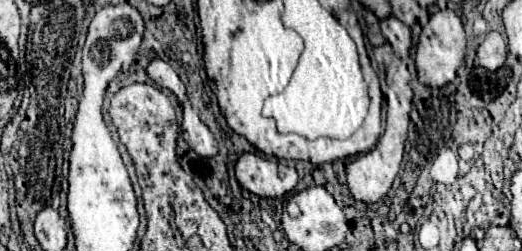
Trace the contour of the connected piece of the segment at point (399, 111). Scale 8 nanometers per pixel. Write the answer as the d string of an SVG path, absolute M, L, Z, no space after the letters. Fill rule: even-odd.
M397 55L393 59L395 61L387 61L387 65L383 65L385 83L387 83L387 89L385 89L385 97L387 97L385 133L381 135L381 139L377 141L377 145L371 151L367 151L363 155L357 155L357 159L347 165L349 191L355 197L355 201L363 201L367 205L377 203L391 189L391 185L393 185L393 181L395 181L395 177L399 173L399 167L401 167L403 147L405 147L405 139L407 139L411 122L409 115L413 108L413 92L409 85L411 74L407 65Z

